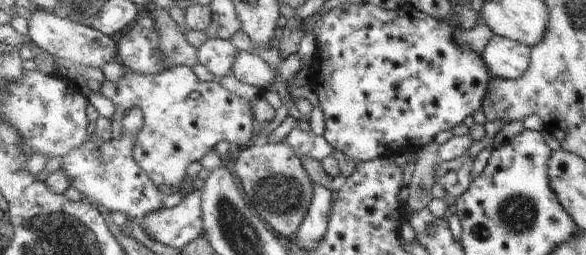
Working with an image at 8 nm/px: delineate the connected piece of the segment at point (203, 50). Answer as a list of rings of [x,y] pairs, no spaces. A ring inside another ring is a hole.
[[[220,38],[207,39],[196,49],[197,63],[204,65],[210,73],[218,77],[231,73],[230,68],[235,64],[234,60],[239,52],[230,40]]]

